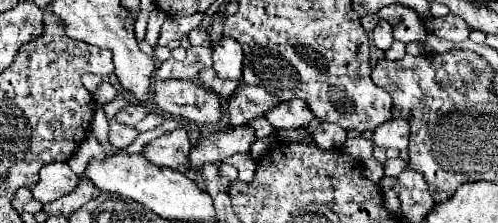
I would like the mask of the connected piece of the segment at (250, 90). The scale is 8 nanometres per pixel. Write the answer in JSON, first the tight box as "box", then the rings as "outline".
{"box":[227,85,281,125],"outline":[[[243,85],[239,87],[237,95],[227,101],[229,121],[231,125],[247,125],[257,117],[265,117],[265,113],[279,103],[281,101],[267,89],[255,85]]]}

